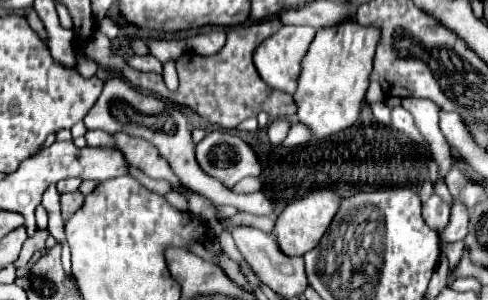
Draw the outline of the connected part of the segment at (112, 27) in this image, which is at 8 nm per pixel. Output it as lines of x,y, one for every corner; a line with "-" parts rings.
101,19
99,21
99,31
103,35
107,35
109,39
115,39
117,31
119,31
119,21
117,19

